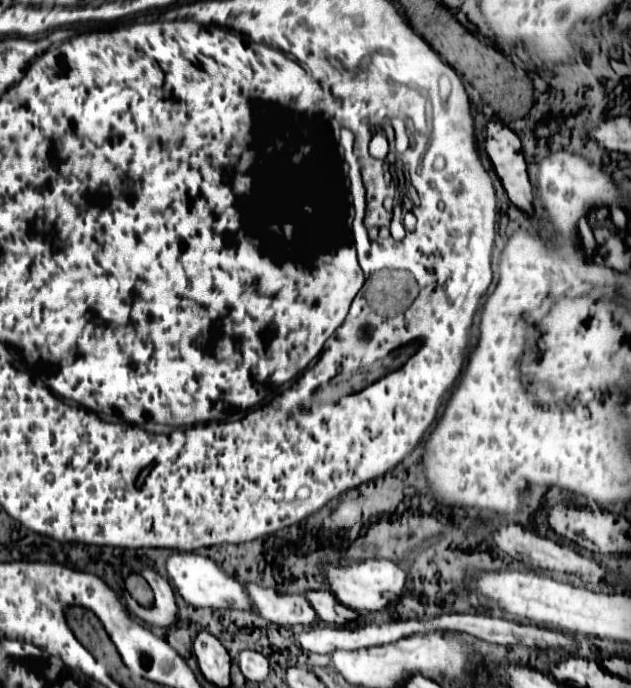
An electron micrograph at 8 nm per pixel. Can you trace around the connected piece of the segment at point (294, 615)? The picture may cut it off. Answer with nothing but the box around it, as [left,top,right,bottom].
[245,584,315,626]

